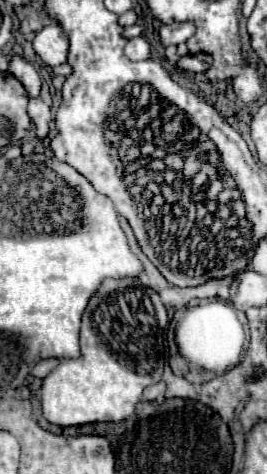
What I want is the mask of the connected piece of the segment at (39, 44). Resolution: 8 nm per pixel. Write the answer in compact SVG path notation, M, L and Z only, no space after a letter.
M49 24L41 32L37 32L33 40L33 50L51 68L65 64L69 52L67 34L61 30L59 24Z

